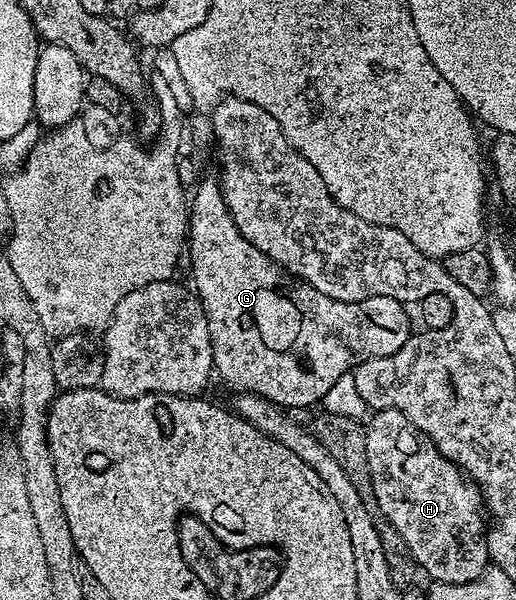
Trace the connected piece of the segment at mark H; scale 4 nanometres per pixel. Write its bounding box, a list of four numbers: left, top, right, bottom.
[365,410,490,584]

